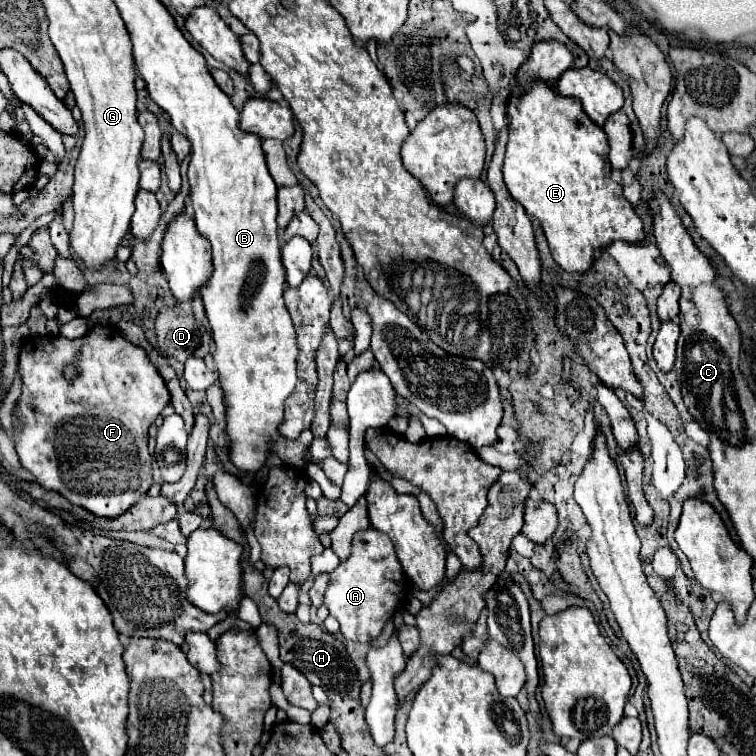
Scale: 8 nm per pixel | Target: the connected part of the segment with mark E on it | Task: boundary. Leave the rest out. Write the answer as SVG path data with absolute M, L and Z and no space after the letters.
M532 83L528 93L508 99L510 141L504 159L504 183L510 195L540 221L554 261L568 273L586 273L594 251L612 241L644 241L642 219L622 195L622 185L610 179L608 141L574 97L560 97L544 83Z

